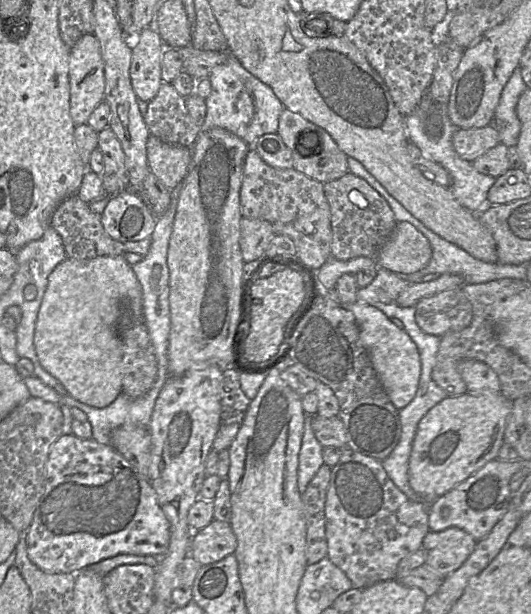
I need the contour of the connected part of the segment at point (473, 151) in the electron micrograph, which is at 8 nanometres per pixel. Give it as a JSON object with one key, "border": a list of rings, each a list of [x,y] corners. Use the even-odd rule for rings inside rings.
{"border":[[[492,124],[470,129],[457,129],[452,137],[453,148],[462,159],[472,162],[500,143],[500,135]]]}

